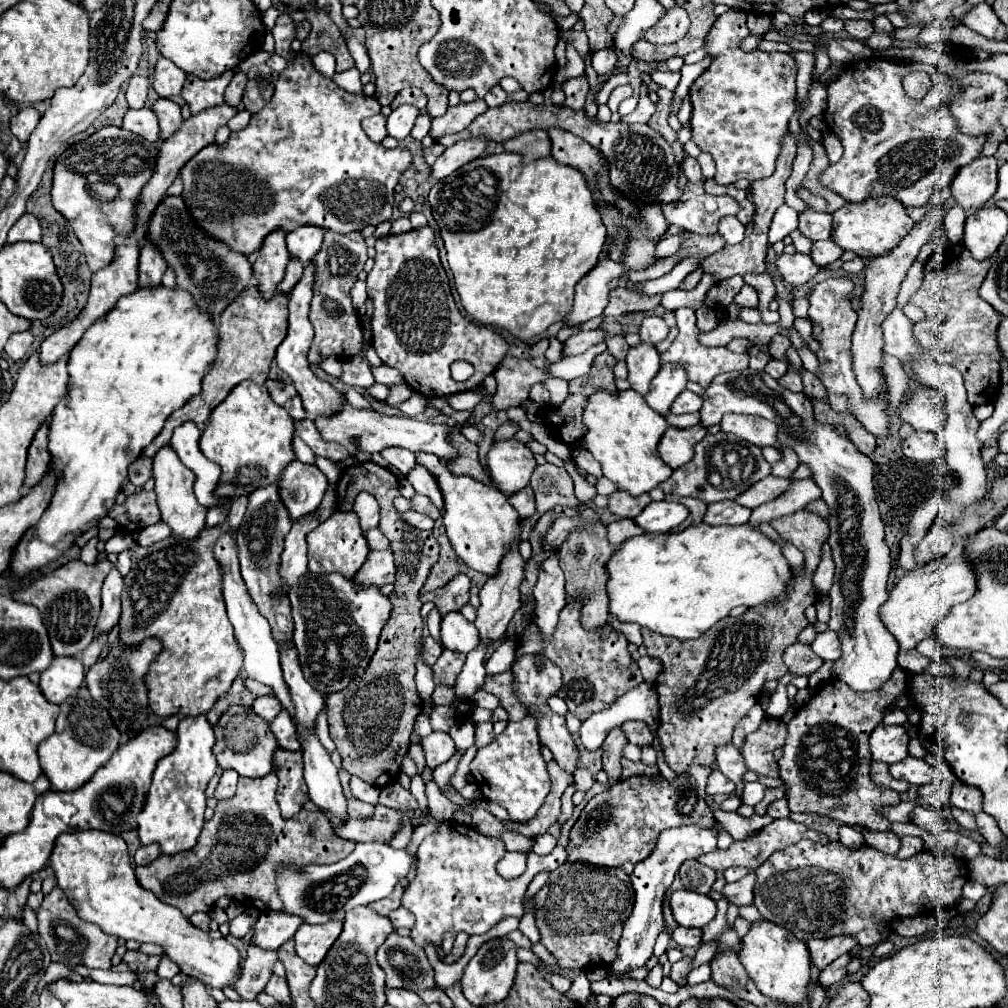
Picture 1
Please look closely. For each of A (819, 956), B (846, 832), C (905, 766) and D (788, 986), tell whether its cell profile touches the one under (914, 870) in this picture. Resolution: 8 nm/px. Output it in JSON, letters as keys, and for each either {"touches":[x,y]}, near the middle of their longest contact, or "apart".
{"A":{"touches":[834,936]},"B":{"touches":[850,847]},"C":"apart","D":{"touches":[785,928]}}

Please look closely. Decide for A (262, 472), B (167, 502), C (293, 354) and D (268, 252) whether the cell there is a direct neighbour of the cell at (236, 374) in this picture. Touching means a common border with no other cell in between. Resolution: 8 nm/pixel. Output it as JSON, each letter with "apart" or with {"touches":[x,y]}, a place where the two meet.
{"A":{"touches":[226,397]},"B":{"touches":[160,448]},"C":{"touches":[287,327]},"D":{"touches":[262,293]}}

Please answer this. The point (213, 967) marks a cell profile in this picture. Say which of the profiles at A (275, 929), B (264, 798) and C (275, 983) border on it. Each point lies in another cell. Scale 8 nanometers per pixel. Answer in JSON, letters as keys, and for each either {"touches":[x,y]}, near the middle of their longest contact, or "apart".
{"A":"apart","B":{"touches":[156,895]},"C":"apart"}

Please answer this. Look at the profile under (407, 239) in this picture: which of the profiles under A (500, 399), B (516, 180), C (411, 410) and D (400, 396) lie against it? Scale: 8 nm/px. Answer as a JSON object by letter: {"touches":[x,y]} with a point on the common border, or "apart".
{"A":{"touches":[500,363]},"B":{"touches":[481,325]},"C":{"touches":[421,394]},"D":{"touches":[410,387]}}

